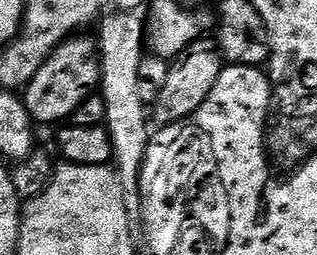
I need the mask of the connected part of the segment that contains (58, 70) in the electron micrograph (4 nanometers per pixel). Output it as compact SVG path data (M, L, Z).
M70 36L57 45L35 72L29 85L24 87L23 101L34 123L61 121L64 123L72 119L75 111L85 103L91 91L100 83L101 70L97 67L94 43L81 37L85 36Z

